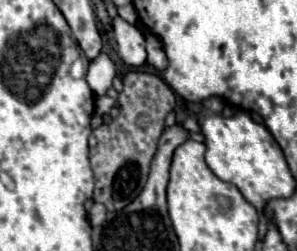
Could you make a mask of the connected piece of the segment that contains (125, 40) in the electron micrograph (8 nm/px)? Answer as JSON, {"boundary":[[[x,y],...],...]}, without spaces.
{"boundary":[[[118,16],[112,20],[112,26],[114,26],[112,36],[116,42],[116,50],[122,56],[122,60],[128,66],[136,66],[136,68],[144,66],[146,64],[146,40],[142,32]]]}

